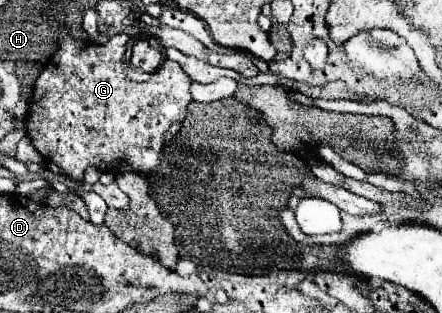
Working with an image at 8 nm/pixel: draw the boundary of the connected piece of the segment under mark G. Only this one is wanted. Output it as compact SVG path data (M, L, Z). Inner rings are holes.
M65 24L59 30L59 42L55 56L47 62L45 70L35 80L33 96L29 100L29 110L25 116L25 132L39 154L57 164L71 180L81 182L85 168L93 166L107 174L149 174L161 164L159 154L165 148L165 134L171 124L183 122L187 106L193 102L191 78L181 70L177 62L163 60L163 64L153 72L153 78L143 84L133 84L123 74L121 64L113 64L113 58L125 56L125 46L129 42L127 34L115 34L105 46L75 40L67 34Z

